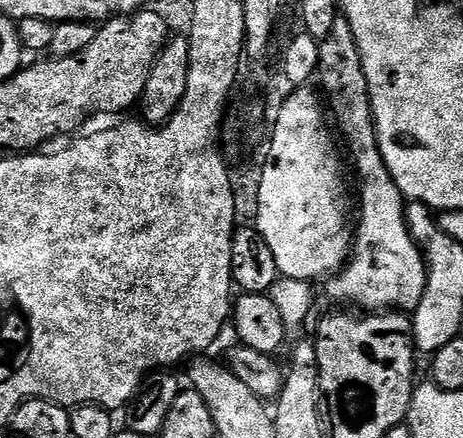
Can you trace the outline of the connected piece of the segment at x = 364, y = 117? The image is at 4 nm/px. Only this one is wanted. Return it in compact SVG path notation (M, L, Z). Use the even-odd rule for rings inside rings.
M345 16L333 24L333 32L322 38L319 47L321 64L317 82L323 85L322 93L330 113L331 110L335 113L335 122L339 125L338 137L341 142L343 137L346 157L349 162L351 157L355 165L360 198L360 202L359 198L357 202L357 225L353 230L351 257L339 273L326 279L327 294L333 301L343 305L340 307L358 308L363 312L387 312L392 308L399 312L418 311L427 287L427 262L407 227L403 193L397 188L381 156L361 52L357 48L353 28Z

